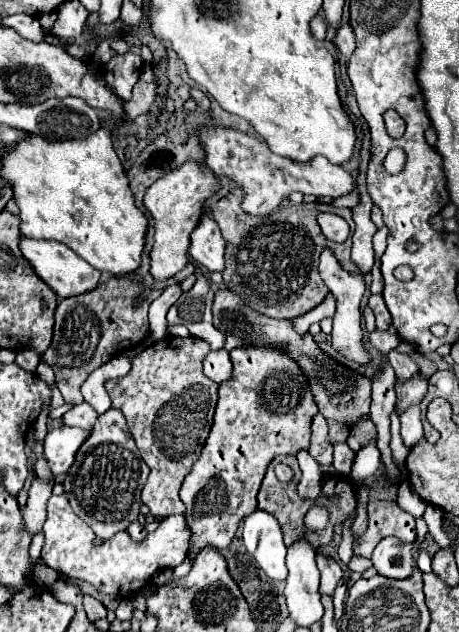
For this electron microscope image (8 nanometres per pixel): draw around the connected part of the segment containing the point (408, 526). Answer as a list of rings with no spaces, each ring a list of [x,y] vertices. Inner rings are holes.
[[[370,499],[368,503],[368,531],[360,541],[354,541],[354,553],[370,557],[374,547],[388,535],[404,543],[416,541],[416,519],[406,513],[396,501]]]

